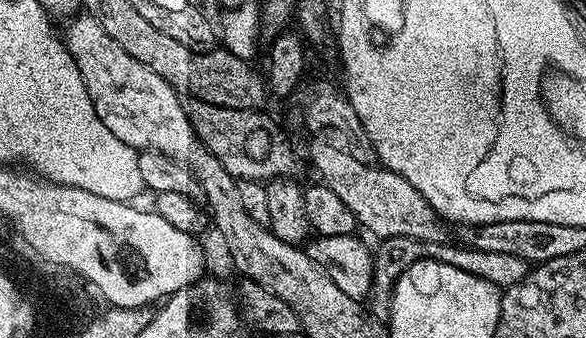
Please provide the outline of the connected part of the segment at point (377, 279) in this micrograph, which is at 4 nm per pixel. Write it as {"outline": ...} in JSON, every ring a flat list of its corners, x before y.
{"outline":[[415,237,382,238,378,242,379,249,377,245,373,253,375,270,371,280,371,295,369,298,371,316,376,319,383,319,390,314,391,296,395,290,397,279,401,279,403,272,409,267,413,267,413,263,418,261,433,259,437,263,449,263,449,267,458,267,461,271,469,271,469,275,477,275,489,283,498,285,500,290,505,290,517,283,521,283,521,279,525,279,525,275,531,272,533,268,532,262,521,259,517,255,495,253,493,251,477,251,476,249,468,249,459,243,451,244,441,241,418,241]]}

